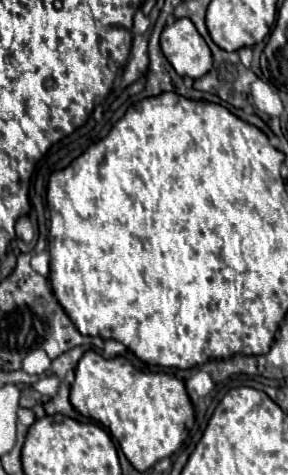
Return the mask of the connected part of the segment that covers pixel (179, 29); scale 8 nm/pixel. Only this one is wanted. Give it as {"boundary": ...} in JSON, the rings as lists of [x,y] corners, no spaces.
{"boundary":[[[187,17],[175,19],[173,25],[163,29],[161,51],[183,77],[199,79],[213,67],[209,45]]]}

